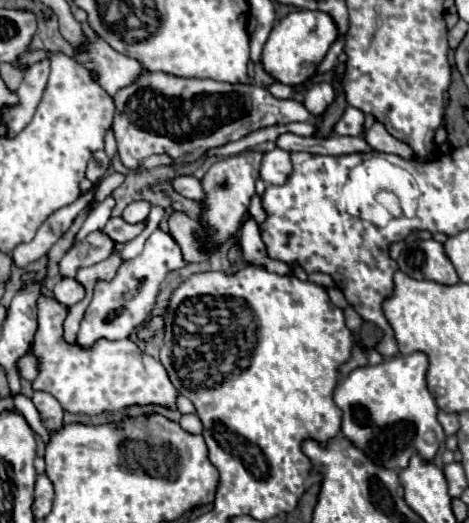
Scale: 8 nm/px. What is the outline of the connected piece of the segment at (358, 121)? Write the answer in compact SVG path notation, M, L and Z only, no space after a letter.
M346 107L344 115L340 117L340 121L334 127L334 133L338 133L338 135L360 135L362 125L364 125L364 113L356 107Z

